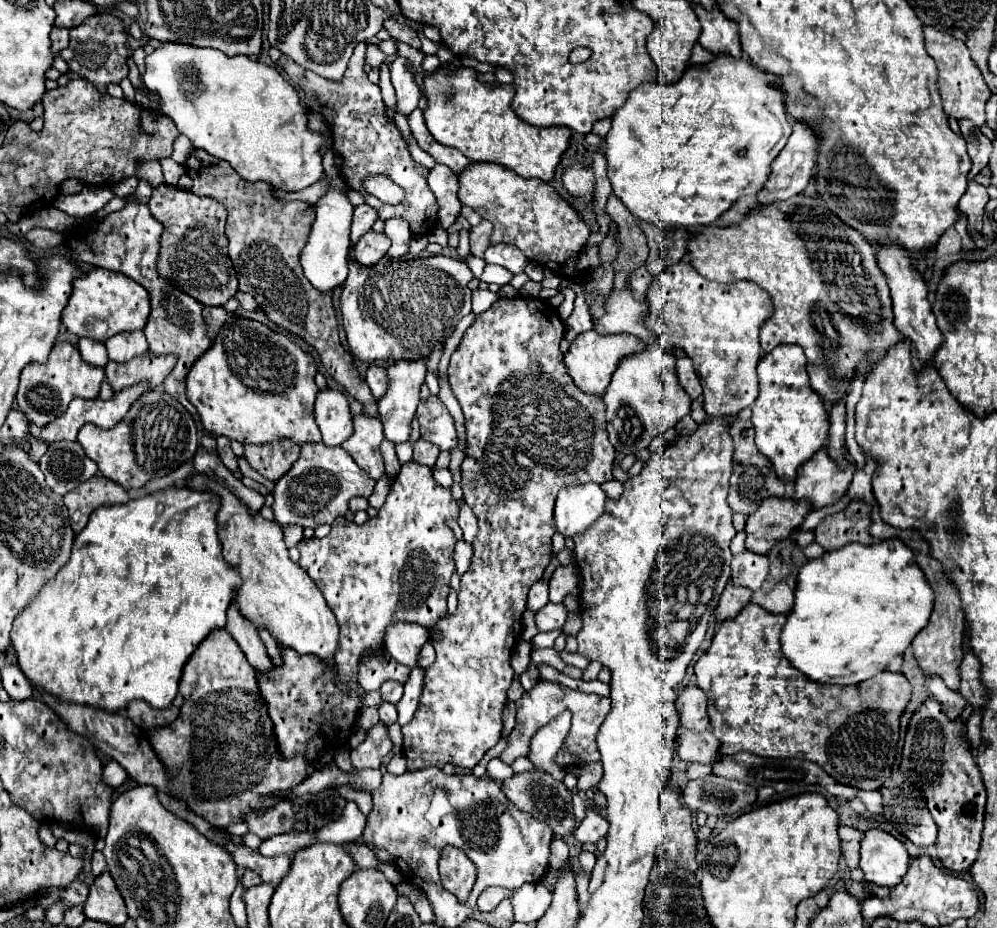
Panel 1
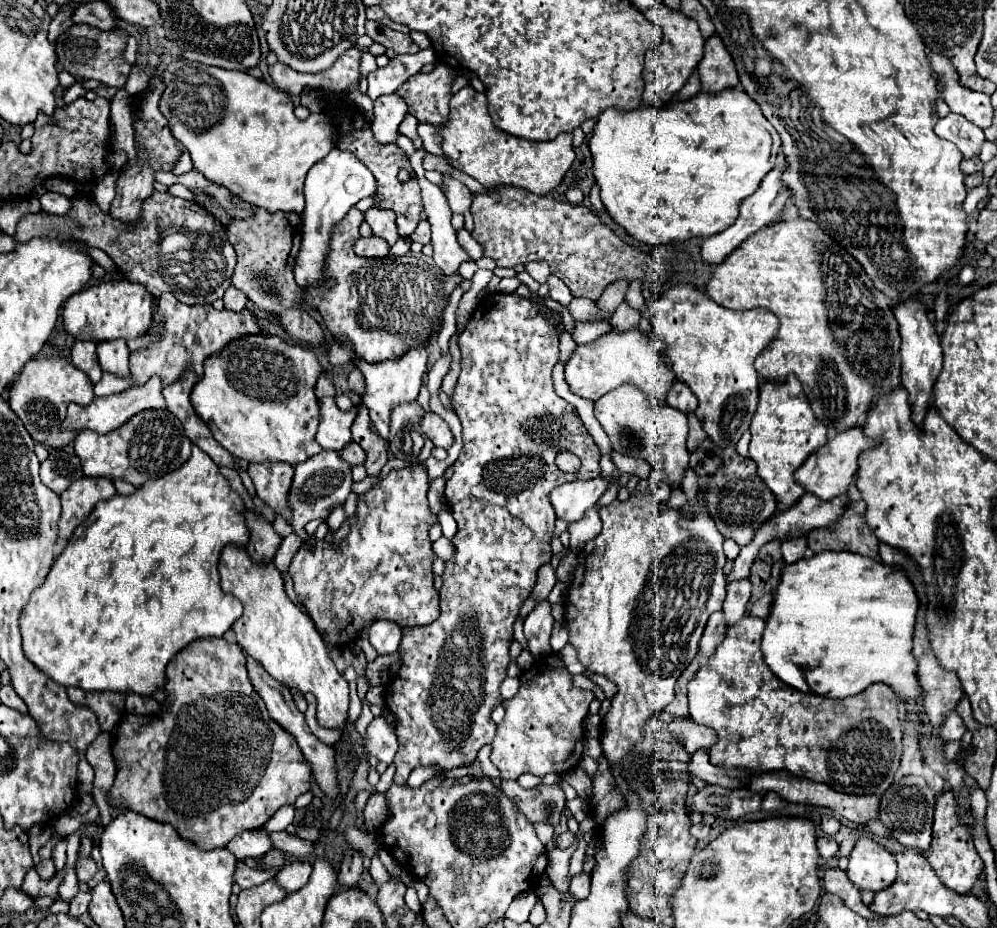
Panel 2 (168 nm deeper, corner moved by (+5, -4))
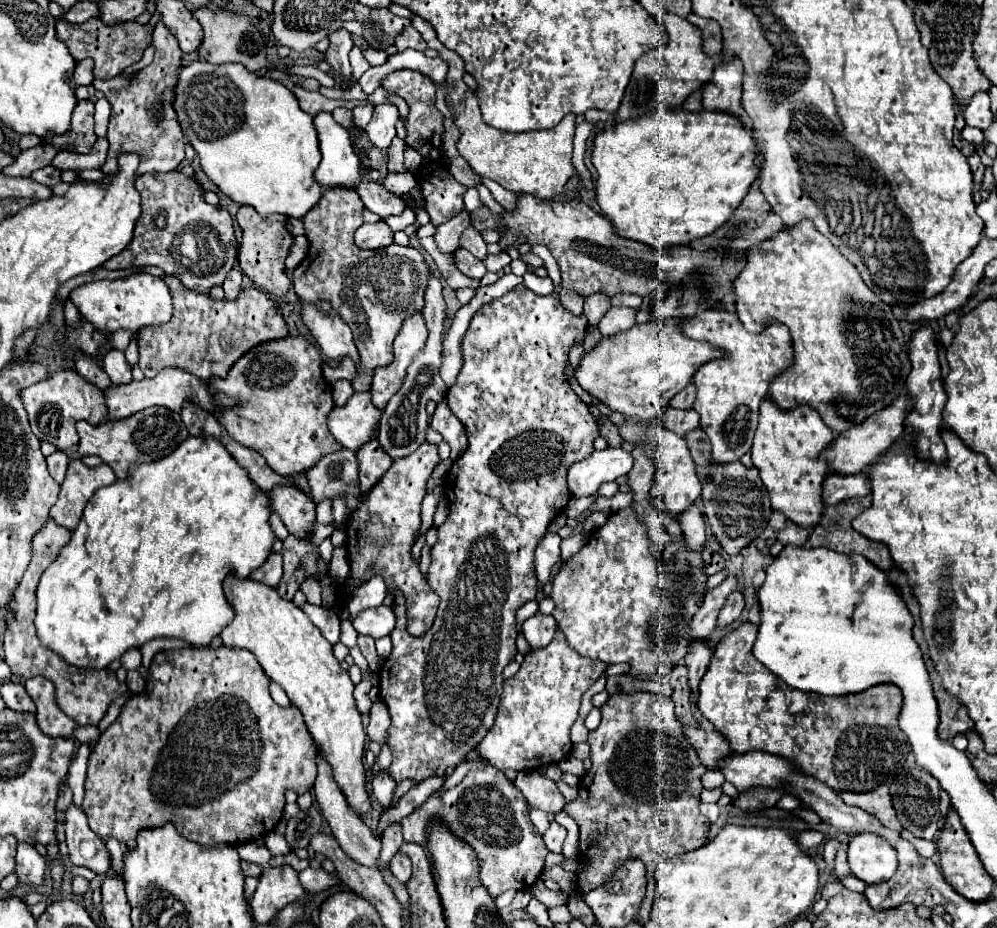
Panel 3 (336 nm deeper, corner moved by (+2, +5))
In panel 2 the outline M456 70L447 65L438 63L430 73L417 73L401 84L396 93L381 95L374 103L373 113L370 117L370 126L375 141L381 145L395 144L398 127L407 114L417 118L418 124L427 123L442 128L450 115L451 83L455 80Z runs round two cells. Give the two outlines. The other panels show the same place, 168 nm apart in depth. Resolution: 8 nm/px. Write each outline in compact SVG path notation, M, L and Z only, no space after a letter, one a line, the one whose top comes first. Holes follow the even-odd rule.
M438 63L430 73L417 73L401 84L396 94L408 105L408 114L417 118L418 124L427 123L442 128L450 115L451 83L455 80L456 70Z
M396 93L381 95L375 101L370 126L375 141L381 145L395 144L398 127L408 114L408 105Z

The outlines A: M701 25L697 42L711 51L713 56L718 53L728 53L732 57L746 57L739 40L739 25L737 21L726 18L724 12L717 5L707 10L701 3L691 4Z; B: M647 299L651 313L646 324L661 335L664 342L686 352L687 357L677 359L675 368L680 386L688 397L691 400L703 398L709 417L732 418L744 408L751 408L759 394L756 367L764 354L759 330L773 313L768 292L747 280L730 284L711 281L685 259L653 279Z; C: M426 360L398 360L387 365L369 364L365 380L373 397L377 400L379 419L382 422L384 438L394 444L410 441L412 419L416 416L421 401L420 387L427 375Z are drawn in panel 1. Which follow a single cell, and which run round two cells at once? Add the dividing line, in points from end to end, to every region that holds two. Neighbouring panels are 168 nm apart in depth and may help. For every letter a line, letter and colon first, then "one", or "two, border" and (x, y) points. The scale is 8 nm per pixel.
A: one
B: two, border (687, 355), (698, 377), (702, 390), (701, 396)
C: two, border (386, 365), (387, 387), (378, 400)

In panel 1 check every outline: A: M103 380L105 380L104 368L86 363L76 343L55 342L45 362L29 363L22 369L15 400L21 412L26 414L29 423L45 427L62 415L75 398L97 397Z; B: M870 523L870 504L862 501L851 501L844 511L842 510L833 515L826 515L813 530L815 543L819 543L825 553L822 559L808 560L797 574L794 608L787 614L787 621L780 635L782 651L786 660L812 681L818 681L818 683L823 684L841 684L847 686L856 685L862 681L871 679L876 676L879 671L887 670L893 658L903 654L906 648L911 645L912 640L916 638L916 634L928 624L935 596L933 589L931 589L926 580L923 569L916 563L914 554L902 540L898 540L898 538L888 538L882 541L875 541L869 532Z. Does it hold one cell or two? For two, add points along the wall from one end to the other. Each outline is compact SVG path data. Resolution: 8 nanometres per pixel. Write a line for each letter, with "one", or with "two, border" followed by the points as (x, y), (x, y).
A: one
B: two, border (875, 541), (869, 544), (849, 542), (825, 552)

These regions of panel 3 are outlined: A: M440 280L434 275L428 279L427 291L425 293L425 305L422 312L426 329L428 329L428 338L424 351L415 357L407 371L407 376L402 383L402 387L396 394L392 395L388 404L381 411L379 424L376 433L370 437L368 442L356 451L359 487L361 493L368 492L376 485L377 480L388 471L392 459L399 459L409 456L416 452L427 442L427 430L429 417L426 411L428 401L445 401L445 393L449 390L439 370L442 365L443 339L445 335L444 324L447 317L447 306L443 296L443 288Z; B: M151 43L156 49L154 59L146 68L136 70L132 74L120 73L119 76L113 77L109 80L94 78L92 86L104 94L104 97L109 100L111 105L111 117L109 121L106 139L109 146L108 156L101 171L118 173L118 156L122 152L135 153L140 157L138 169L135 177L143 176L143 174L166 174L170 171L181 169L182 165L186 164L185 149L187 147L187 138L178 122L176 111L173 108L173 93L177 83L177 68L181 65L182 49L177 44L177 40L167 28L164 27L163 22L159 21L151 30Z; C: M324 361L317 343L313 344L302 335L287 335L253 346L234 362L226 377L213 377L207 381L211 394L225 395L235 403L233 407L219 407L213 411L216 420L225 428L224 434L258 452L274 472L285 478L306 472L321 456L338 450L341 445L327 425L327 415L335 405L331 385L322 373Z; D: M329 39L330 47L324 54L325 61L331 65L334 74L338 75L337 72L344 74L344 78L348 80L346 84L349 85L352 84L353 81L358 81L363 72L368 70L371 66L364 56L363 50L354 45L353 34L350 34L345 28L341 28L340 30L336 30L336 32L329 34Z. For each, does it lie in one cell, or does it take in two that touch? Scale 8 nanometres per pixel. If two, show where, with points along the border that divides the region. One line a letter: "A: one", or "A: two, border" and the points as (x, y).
A: two, border (376, 432), (381, 447), (392, 458)
B: one
C: one
D: two, border (354, 45), (348, 52), (348, 61), (353, 80)

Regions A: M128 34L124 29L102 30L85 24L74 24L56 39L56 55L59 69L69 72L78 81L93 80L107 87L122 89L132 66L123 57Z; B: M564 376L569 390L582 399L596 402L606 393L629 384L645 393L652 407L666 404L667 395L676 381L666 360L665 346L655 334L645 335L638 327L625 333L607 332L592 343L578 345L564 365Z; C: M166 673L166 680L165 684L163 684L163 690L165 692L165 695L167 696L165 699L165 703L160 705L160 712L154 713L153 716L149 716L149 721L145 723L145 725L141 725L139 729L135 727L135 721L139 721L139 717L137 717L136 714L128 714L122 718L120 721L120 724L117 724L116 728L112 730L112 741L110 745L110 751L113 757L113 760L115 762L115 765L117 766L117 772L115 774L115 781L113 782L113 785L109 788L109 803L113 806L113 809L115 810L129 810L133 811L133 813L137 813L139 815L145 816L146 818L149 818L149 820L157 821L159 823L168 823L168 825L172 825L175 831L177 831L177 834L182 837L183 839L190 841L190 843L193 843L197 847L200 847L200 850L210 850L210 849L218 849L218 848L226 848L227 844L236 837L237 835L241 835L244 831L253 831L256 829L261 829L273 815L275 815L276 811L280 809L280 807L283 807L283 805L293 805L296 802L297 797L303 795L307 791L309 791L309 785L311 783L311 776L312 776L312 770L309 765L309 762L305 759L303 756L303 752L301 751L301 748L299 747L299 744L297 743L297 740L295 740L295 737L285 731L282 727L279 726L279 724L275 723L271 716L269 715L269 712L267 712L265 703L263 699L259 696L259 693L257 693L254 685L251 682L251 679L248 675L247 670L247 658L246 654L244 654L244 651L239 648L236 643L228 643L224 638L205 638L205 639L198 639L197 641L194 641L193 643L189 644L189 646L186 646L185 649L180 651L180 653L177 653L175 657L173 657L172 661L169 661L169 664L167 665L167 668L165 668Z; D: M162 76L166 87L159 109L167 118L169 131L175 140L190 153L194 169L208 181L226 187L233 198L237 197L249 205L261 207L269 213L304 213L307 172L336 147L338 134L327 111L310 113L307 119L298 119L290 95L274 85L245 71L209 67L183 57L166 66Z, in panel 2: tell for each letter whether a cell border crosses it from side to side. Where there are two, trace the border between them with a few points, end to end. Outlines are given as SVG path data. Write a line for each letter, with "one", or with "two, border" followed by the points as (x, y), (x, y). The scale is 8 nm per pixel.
A: one
B: one
C: one
D: one

